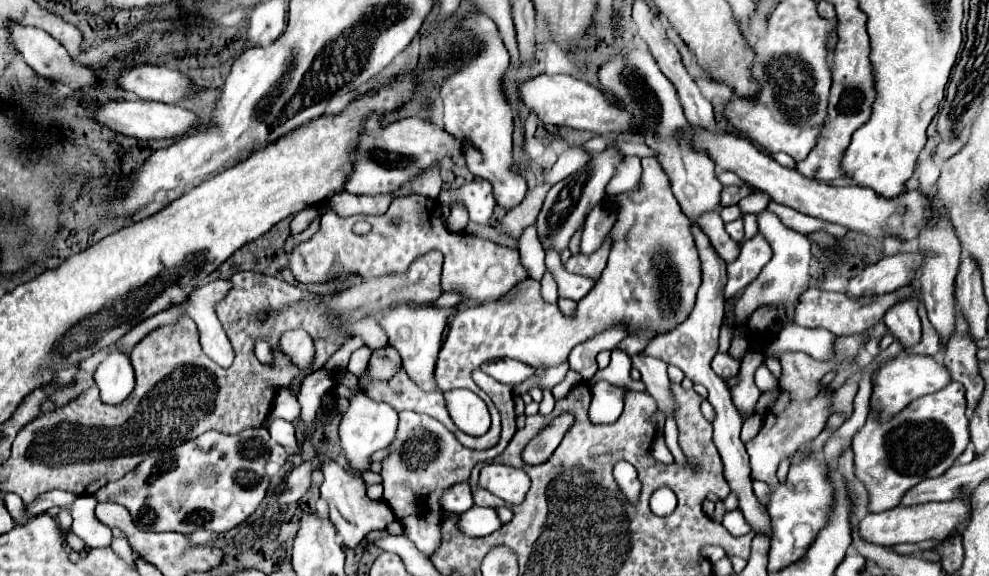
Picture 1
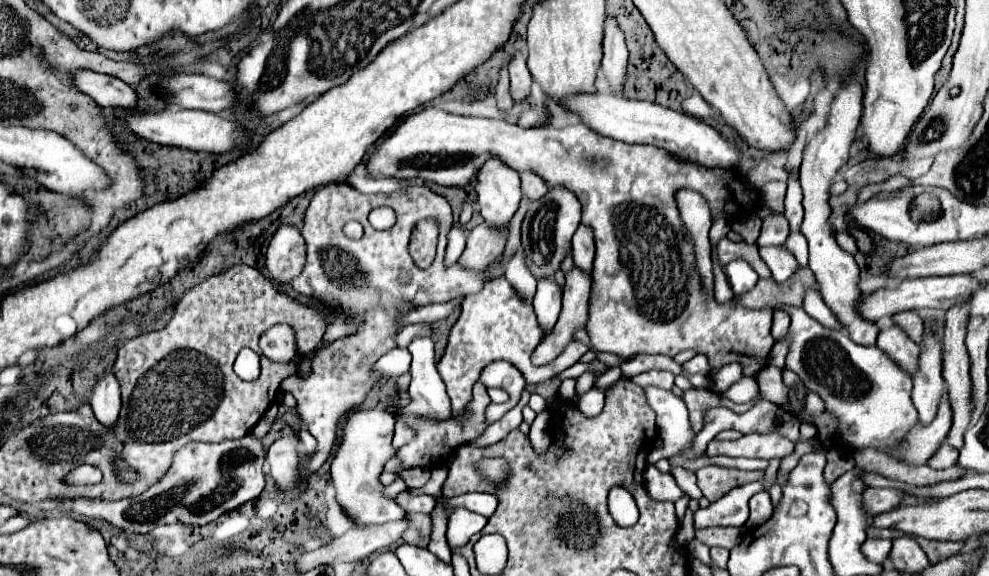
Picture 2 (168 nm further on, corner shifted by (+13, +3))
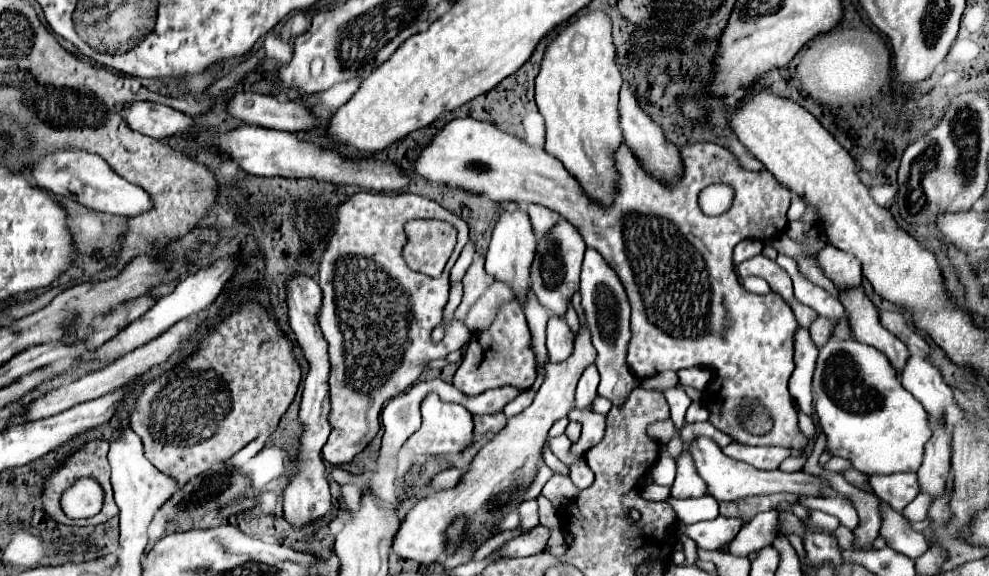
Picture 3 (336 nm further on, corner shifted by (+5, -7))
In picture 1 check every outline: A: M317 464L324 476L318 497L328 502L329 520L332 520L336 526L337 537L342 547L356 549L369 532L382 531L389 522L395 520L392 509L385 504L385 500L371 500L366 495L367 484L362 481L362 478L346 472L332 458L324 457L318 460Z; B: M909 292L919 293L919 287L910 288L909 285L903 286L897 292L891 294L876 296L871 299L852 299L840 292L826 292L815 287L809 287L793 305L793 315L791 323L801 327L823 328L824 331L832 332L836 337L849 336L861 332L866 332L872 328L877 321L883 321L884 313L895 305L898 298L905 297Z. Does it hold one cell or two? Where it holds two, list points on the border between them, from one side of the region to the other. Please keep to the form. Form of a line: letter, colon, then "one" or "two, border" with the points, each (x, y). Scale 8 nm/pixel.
A: one
B: one

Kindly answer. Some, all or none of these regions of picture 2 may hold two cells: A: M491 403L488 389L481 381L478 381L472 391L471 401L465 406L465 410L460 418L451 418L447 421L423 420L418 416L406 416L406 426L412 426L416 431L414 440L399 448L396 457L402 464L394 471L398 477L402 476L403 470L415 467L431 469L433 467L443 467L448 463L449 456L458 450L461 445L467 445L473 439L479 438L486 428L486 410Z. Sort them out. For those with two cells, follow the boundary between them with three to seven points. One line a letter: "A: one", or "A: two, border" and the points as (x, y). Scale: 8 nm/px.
A: one

